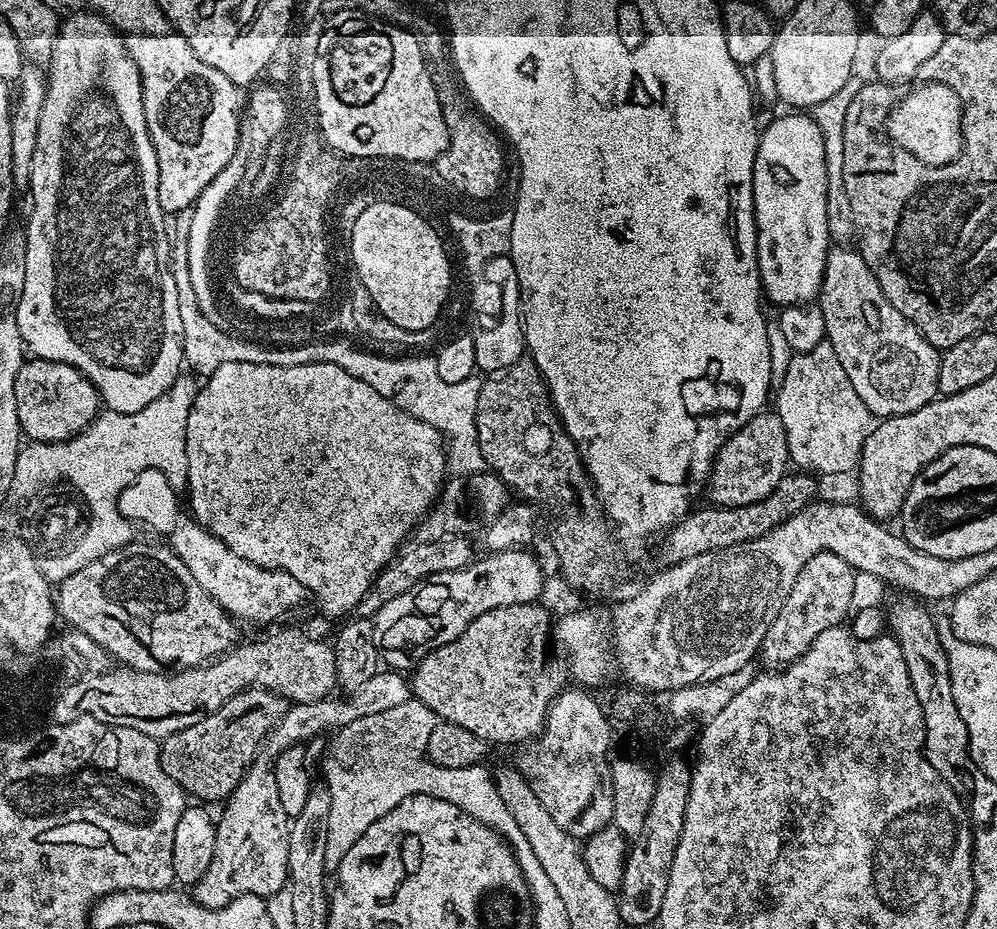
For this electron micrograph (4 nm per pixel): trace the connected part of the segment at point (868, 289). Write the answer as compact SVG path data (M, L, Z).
M852 246L829 251L818 303L824 319L826 342L834 346L850 386L866 402L873 417L910 414L937 399L941 353L882 294L870 266Z

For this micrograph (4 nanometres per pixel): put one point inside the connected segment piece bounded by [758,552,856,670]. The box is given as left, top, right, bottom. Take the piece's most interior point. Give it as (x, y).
(821, 599)

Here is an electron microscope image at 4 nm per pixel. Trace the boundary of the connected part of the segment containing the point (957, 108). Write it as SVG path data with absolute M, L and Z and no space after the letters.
M925 81L918 88L902 96L887 118L884 130L893 144L906 150L926 165L946 165L960 156L963 148L962 106L954 89L942 83Z

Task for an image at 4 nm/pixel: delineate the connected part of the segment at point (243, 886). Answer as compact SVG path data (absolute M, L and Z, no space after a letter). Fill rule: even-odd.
M260 758L250 765L223 807L224 817L216 820L214 862L210 862L210 870L194 885L195 901L203 907L220 908L240 895L267 898L285 891L289 883L292 826L272 784L269 761Z

